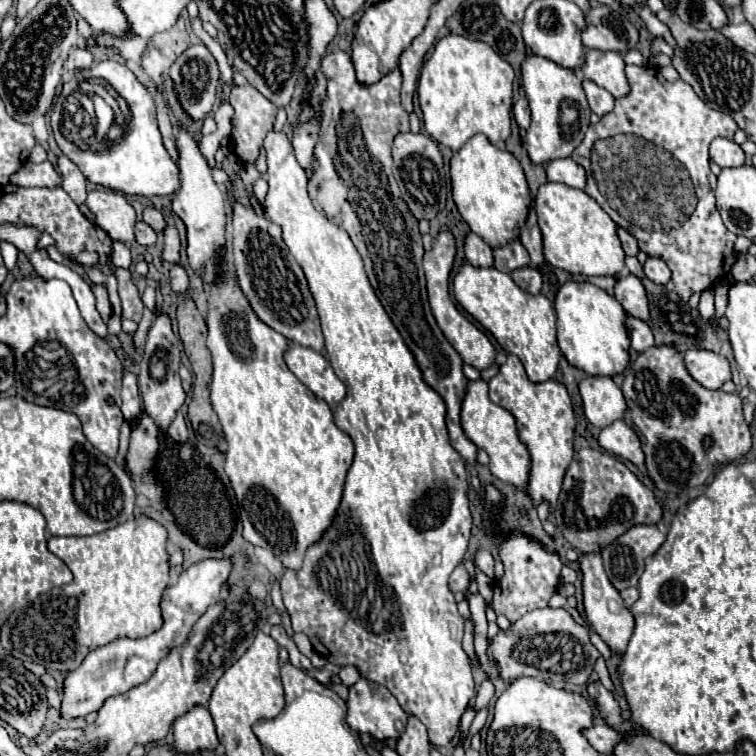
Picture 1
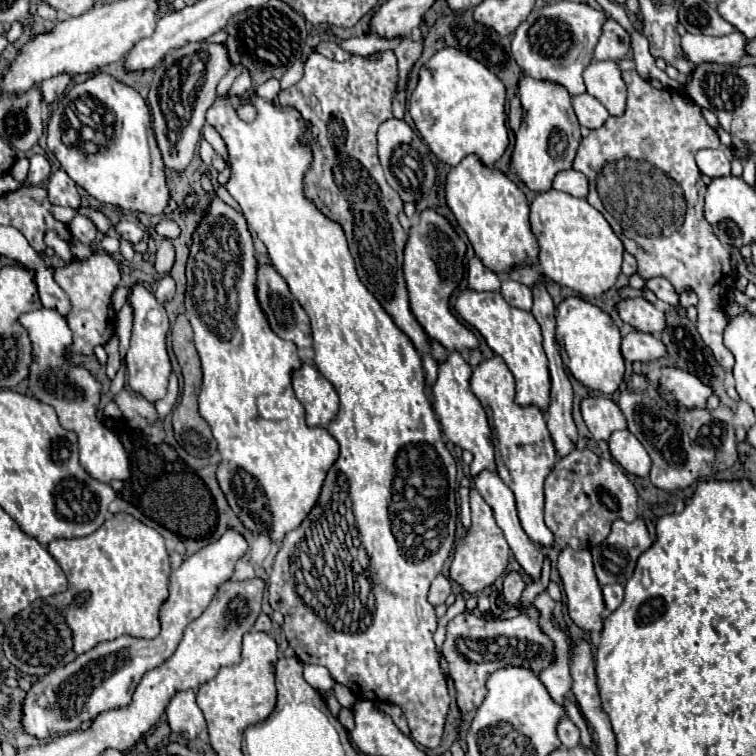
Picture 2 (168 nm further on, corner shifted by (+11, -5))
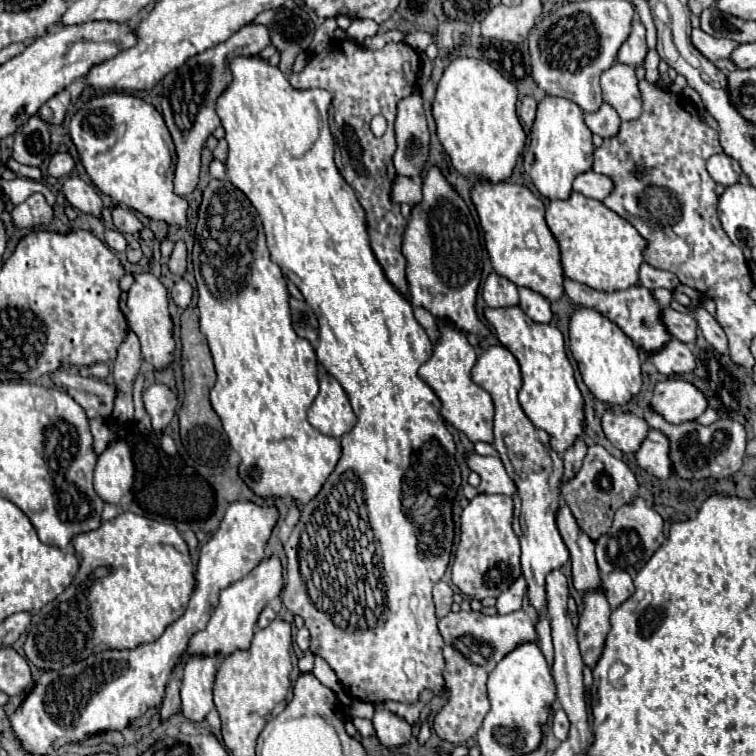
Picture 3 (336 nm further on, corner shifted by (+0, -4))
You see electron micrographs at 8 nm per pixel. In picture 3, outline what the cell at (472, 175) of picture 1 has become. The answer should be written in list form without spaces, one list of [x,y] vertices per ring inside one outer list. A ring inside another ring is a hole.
[[[477,181],[473,191],[471,191],[471,199],[475,203],[475,209],[479,213],[481,219],[481,227],[483,227],[483,235],[485,235],[485,245],[487,245],[487,253],[491,259],[491,265],[495,269],[495,273],[491,273],[483,285],[483,299],[489,307],[511,307],[519,303],[519,295],[517,295],[517,287],[527,287],[533,289],[537,293],[541,293],[545,299],[549,301],[557,301],[563,297],[563,265],[561,265],[561,253],[559,253],[559,243],[553,237],[553,233],[549,231],[547,223],[545,223],[545,207],[541,203],[539,197],[535,197],[527,187],[523,185],[513,185],[513,183],[481,183]],[[525,233],[537,233],[539,237],[539,251],[533,251],[525,245]]]

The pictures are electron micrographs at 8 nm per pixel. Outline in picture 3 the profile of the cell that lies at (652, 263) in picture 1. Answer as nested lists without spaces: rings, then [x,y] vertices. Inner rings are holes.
[[[691,303],[691,307],[695,307],[695,319],[699,323],[699,329],[703,333],[703,337],[715,347],[715,351],[719,353],[729,353],[729,347],[727,347],[727,335],[723,331],[723,327],[715,321],[713,315],[709,315],[699,303]]]

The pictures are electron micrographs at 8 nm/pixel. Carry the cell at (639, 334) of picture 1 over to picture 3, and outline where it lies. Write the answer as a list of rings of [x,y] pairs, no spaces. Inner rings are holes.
[[[673,339],[659,353],[651,357],[651,363],[659,369],[659,373],[673,377],[673,375],[683,375],[683,373],[693,371],[695,355],[685,343],[681,343],[679,339]]]

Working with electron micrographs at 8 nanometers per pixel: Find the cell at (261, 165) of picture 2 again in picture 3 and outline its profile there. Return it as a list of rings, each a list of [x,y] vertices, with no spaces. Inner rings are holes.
[[[257,55],[235,57],[231,61],[231,77],[233,77],[231,85],[217,99],[217,115],[221,117],[221,125],[225,129],[225,141],[229,143],[227,161],[225,161],[227,177],[235,187],[239,187],[249,197],[249,201],[257,209],[257,213],[263,221],[263,227],[265,227],[271,261],[277,263],[281,267],[283,275],[299,287],[307,305],[315,311],[317,321],[319,321],[317,359],[327,369],[327,373],[333,375],[341,383],[341,387],[345,389],[345,393],[351,401],[353,413],[357,415],[357,425],[341,437],[341,459],[339,459],[335,471],[327,477],[323,489],[309,503],[303,505],[301,519],[293,527],[293,533],[291,533],[289,541],[285,543],[285,553],[287,553],[289,565],[287,565],[287,583],[281,591],[281,599],[283,599],[283,605],[293,615],[301,615],[305,619],[305,627],[311,631],[311,651],[321,655],[329,663],[329,667],[335,671],[339,683],[343,685],[343,689],[347,691],[349,697],[367,701],[373,705],[383,703],[383,701],[415,703],[423,689],[429,687],[429,689],[433,689],[433,693],[439,693],[443,689],[443,677],[441,677],[443,667],[445,667],[443,637],[437,631],[437,617],[435,617],[431,589],[445,575],[447,565],[449,565],[451,545],[453,545],[451,505],[453,505],[457,487],[461,485],[461,473],[459,473],[459,465],[455,461],[455,443],[439,415],[439,409],[441,409],[439,397],[417,375],[417,369],[431,357],[433,343],[431,343],[429,335],[425,333],[425,329],[417,323],[411,303],[399,291],[395,291],[395,287],[391,287],[389,279],[383,275],[383,269],[379,267],[379,263],[371,251],[371,245],[369,245],[365,211],[363,211],[361,203],[357,201],[355,191],[351,191],[351,187],[347,185],[343,175],[339,175],[339,169],[335,167],[335,161],[333,161],[335,141],[333,141],[333,135],[329,131],[329,121],[327,121],[327,109],[331,105],[333,95],[323,89],[311,89],[311,91],[293,89],[287,75],[283,75],[279,71],[279,67],[269,65],[267,59],[261,59]],[[379,571],[381,571],[381,589],[385,585],[383,621],[379,621]]]

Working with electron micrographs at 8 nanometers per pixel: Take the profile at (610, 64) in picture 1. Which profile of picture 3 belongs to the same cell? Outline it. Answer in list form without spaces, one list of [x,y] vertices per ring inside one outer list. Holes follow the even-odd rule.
[[[615,63],[601,75],[601,89],[603,101],[619,113],[621,121],[631,121],[641,115],[641,93],[633,67]]]

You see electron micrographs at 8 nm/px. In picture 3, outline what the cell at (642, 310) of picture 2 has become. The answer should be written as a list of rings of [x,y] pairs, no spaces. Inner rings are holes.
[[[667,307],[663,311],[663,321],[665,321],[669,333],[675,339],[679,339],[683,343],[695,343],[695,339],[697,339],[697,321],[693,319],[693,315],[679,313],[679,311]]]

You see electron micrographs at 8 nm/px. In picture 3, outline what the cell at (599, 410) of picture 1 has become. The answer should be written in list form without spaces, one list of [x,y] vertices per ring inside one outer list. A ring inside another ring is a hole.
[[[613,413],[603,415],[605,437],[623,453],[637,453],[643,439],[647,437],[649,425],[645,419],[639,419],[631,413]]]

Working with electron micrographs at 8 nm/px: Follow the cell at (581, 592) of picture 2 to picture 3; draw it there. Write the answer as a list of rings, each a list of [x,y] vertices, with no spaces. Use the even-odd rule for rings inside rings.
[[[561,503],[557,509],[557,529],[563,537],[563,543],[569,549],[573,565],[573,585],[579,593],[595,591],[601,585],[601,573],[595,561],[595,543],[591,537],[575,523],[571,509]]]

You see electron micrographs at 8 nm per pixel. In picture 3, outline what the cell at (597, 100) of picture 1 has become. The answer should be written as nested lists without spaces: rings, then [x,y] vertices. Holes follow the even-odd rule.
[[[603,103],[603,107],[595,113],[585,113],[585,125],[591,129],[591,133],[597,133],[601,137],[613,137],[619,131],[619,115],[617,111]]]

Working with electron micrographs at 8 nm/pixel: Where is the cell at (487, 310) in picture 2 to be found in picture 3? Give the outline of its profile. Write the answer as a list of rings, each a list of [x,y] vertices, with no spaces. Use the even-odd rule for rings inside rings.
[[[521,307],[485,309],[485,317],[495,327],[501,345],[505,345],[521,365],[523,385],[519,389],[519,403],[525,415],[537,429],[549,433],[551,449],[563,455],[585,435],[585,403],[575,383],[575,373],[567,359],[561,331],[553,323],[539,325],[531,321]]]

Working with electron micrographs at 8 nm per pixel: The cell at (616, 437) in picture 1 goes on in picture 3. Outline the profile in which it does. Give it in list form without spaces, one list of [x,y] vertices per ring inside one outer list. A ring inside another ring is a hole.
[[[651,429],[641,449],[635,453],[635,457],[637,463],[657,479],[669,479],[673,475],[669,459],[669,439],[661,431]]]

